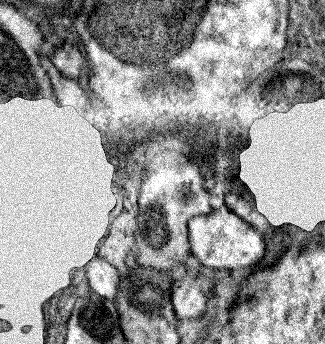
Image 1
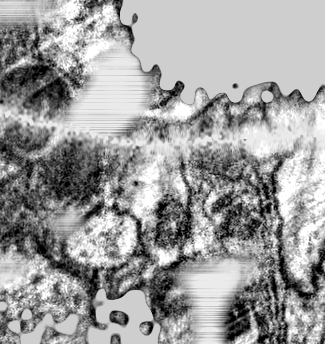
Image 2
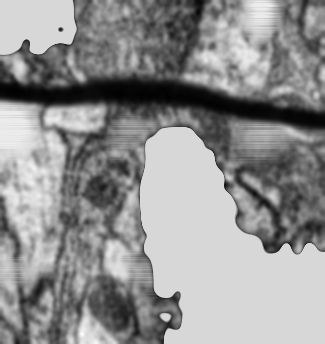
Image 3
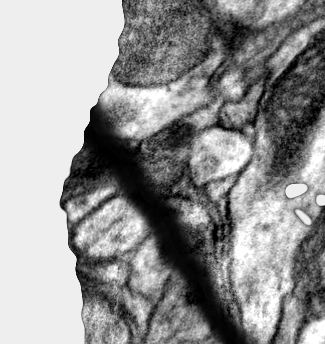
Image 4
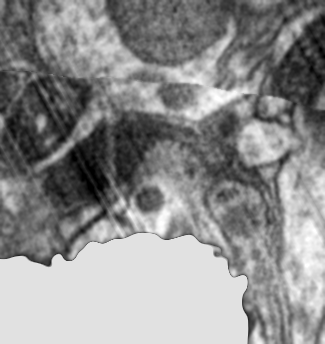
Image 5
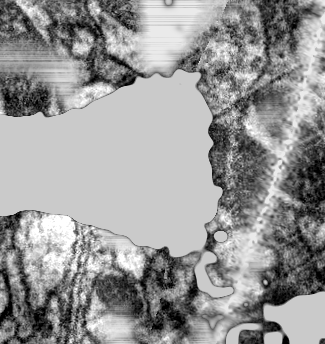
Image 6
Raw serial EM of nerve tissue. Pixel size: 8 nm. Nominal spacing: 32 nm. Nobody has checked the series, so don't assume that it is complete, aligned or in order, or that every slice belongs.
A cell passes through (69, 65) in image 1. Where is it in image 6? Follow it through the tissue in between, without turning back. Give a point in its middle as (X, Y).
(83, 41)

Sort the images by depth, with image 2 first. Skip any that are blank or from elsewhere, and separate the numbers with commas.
2, 1, 3, 5, 4, 6

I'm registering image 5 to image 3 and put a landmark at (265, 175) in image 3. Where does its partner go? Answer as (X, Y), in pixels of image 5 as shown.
(79, 204)

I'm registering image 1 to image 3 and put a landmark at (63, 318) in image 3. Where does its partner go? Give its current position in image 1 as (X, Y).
(52, 333)

